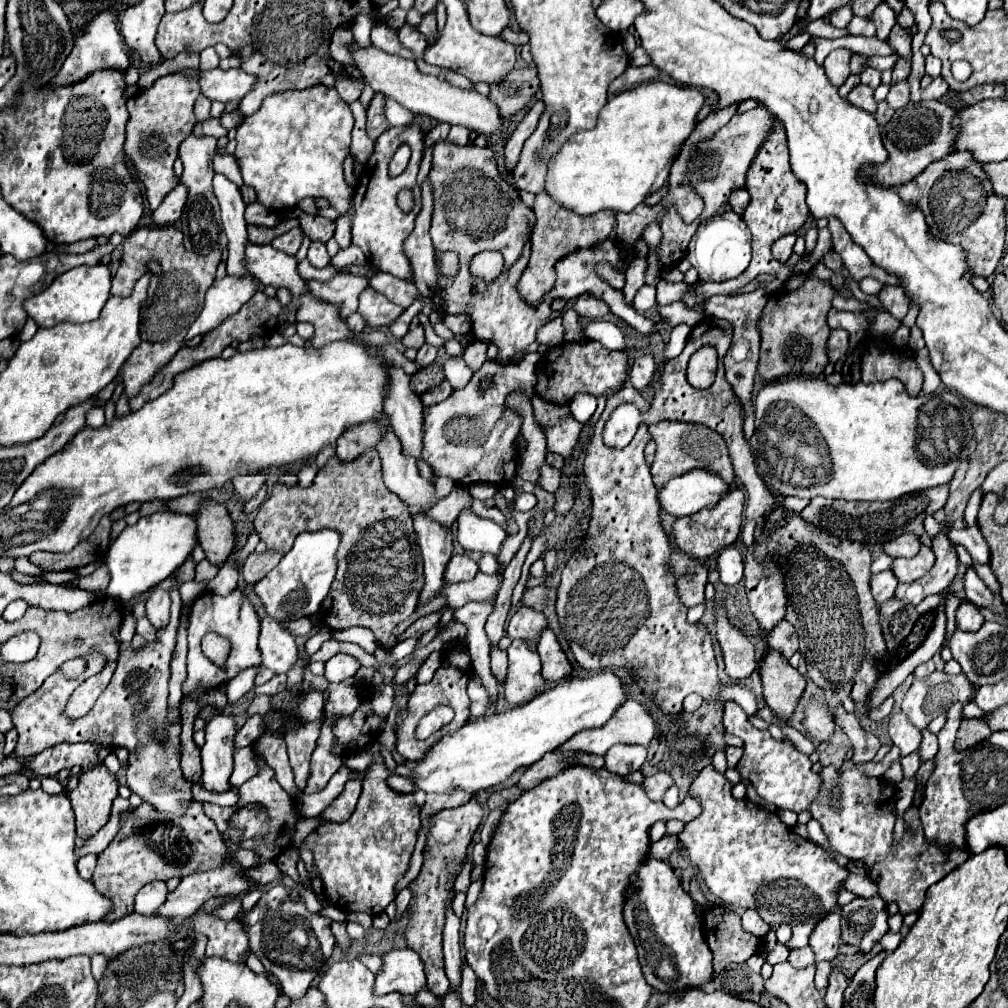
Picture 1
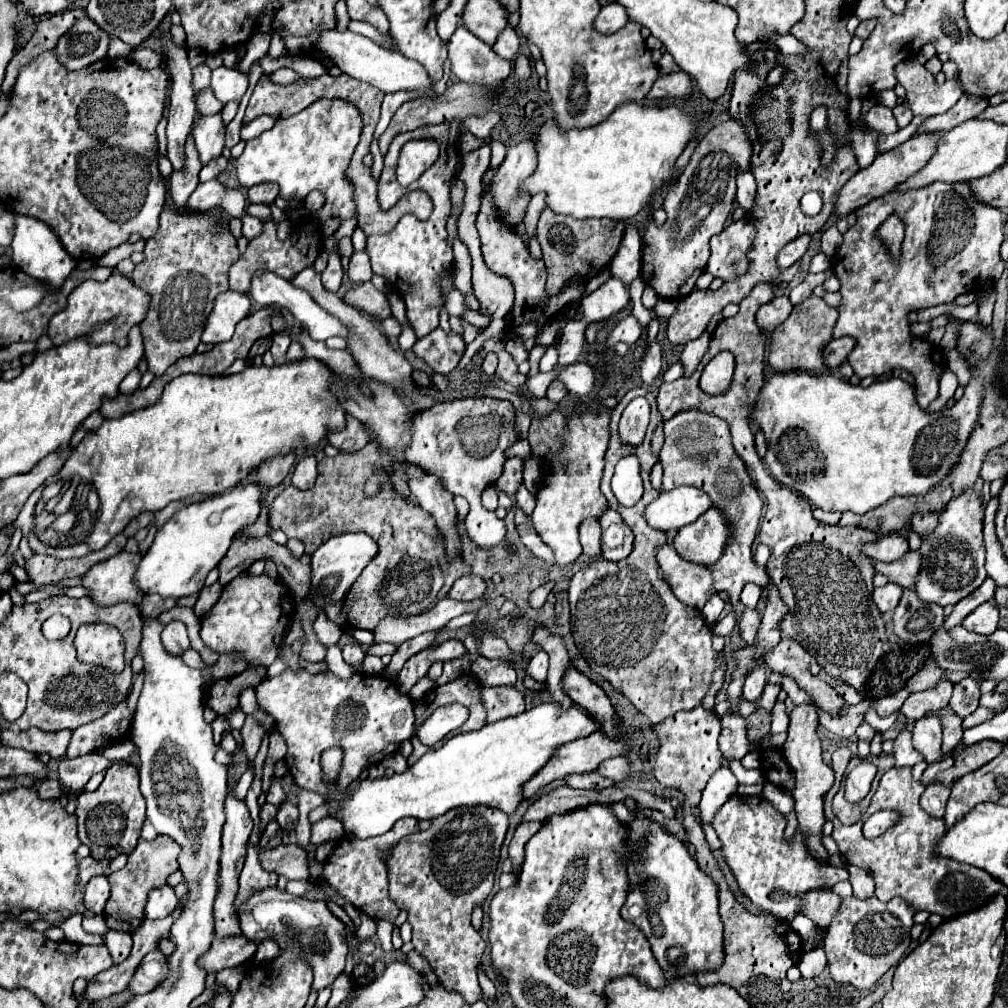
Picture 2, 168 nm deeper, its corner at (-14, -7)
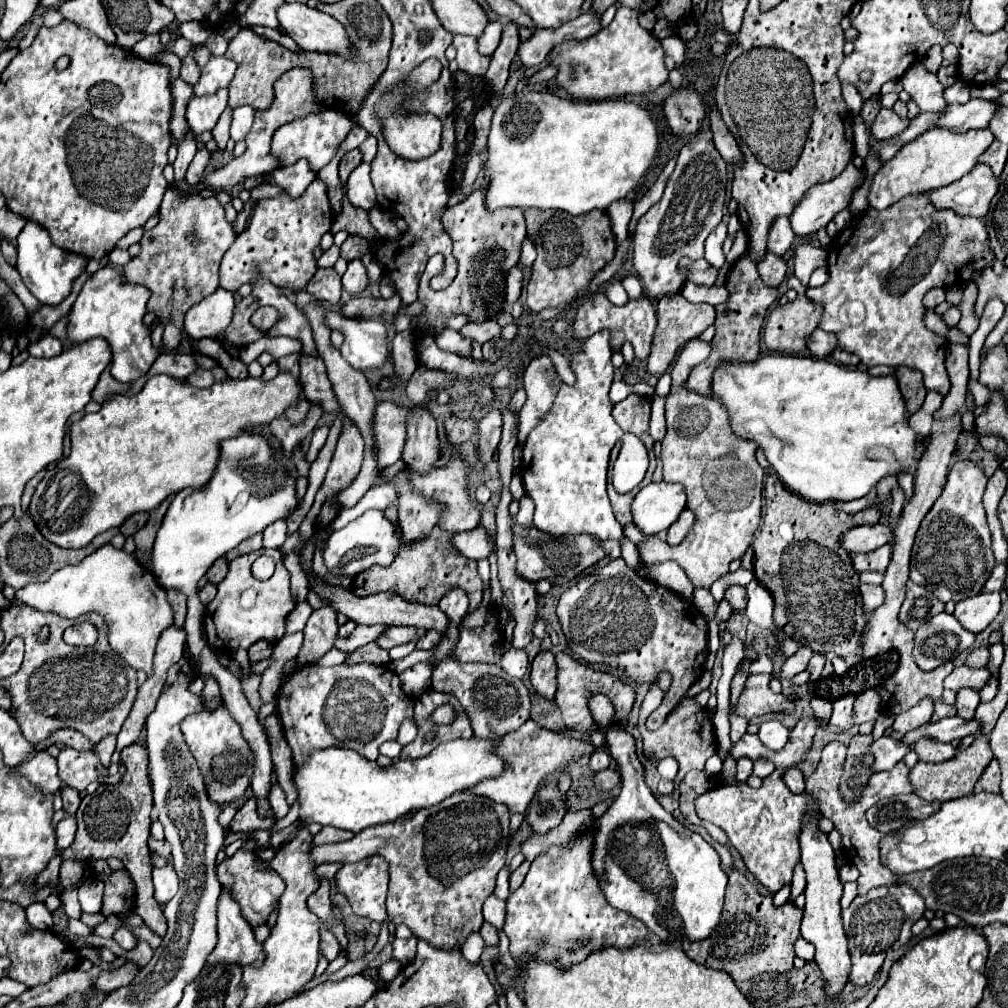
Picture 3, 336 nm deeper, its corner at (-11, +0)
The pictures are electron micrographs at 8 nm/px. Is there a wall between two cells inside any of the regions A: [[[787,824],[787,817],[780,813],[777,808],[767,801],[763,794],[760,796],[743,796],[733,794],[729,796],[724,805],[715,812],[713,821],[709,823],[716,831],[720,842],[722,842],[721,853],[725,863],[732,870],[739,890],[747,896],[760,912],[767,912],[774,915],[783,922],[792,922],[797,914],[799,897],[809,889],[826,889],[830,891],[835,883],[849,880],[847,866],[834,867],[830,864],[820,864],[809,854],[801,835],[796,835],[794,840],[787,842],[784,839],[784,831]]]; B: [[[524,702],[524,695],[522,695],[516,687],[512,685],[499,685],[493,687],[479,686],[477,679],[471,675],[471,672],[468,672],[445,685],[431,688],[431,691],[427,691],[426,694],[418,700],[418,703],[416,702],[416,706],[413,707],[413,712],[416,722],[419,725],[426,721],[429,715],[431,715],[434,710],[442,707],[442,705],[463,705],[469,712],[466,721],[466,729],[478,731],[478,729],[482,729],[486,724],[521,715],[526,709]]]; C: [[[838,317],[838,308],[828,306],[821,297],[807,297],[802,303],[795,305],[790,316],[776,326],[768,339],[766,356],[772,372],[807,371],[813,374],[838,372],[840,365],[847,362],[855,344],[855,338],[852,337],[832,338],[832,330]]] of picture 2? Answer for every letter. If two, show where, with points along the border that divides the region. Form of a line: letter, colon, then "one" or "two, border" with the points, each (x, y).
A: one
B: two, border (481, 686), (479, 688), (479, 699), (485, 711), (485, 721), (487, 723)
C: two, border (832, 338), (822, 349), (822, 362), (828, 370)

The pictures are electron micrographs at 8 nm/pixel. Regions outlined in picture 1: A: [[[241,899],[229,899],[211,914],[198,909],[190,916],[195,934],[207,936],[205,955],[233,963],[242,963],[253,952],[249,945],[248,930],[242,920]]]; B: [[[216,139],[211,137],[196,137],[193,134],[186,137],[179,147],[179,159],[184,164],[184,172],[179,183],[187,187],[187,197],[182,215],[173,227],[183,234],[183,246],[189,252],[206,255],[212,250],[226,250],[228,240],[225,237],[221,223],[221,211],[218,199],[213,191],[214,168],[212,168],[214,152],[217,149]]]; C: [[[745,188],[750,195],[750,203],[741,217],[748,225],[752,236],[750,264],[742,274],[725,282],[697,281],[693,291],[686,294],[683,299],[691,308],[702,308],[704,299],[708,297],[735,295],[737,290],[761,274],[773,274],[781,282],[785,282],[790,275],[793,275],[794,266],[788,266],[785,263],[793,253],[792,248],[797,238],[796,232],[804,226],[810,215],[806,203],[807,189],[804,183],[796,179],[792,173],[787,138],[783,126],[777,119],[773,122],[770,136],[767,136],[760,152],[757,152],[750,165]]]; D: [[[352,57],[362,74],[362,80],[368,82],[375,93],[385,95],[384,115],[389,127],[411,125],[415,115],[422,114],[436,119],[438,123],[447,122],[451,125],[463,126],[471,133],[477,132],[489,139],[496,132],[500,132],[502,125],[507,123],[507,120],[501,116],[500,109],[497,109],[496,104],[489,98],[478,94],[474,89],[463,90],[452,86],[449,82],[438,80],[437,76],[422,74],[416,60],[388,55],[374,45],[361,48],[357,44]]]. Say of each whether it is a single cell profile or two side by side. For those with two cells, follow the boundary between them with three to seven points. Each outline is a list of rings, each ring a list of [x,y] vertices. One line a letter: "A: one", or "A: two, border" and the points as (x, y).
A: two, border (213, 913), (222, 918), (232, 918), (240, 915)
B: one
C: two, border (795, 233), (780, 236), (770, 246), (771, 254), (784, 263)
D: two, border (385, 96), (391, 97), (415, 114)

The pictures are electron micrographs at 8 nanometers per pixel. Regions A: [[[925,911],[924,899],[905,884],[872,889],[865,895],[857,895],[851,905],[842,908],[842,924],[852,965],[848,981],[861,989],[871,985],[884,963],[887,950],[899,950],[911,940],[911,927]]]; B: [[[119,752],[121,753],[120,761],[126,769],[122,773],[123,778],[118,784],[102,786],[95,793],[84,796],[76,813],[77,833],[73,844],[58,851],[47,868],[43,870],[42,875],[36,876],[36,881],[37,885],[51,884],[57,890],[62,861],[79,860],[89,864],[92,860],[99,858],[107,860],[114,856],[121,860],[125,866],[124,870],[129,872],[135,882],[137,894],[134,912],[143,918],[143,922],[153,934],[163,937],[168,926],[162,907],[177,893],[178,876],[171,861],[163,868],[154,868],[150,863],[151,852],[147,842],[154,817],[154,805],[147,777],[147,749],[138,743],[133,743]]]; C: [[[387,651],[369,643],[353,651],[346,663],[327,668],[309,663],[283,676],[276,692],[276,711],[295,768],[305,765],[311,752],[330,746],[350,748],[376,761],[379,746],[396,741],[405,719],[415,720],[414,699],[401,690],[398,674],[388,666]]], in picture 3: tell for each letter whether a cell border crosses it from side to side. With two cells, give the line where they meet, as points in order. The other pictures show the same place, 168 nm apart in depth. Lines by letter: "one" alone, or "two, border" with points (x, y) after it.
A: one
B: two, border (152, 867), (152, 898), (161, 907)
C: two, border (346, 663), (367, 661), (369, 663), (387, 665)

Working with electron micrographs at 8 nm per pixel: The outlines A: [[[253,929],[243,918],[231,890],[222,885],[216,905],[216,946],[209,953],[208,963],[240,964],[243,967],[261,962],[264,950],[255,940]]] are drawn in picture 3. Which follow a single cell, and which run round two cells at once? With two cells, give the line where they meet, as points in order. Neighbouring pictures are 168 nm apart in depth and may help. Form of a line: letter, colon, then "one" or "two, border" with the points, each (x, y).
A: one

